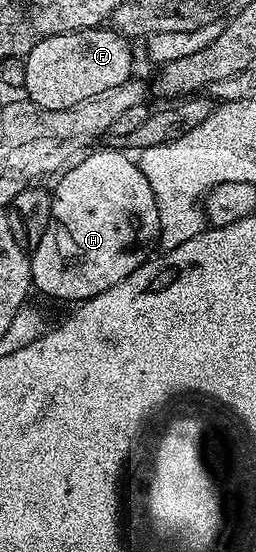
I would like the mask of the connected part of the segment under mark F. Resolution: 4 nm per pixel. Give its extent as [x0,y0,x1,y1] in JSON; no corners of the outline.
[24,25,133,111]

